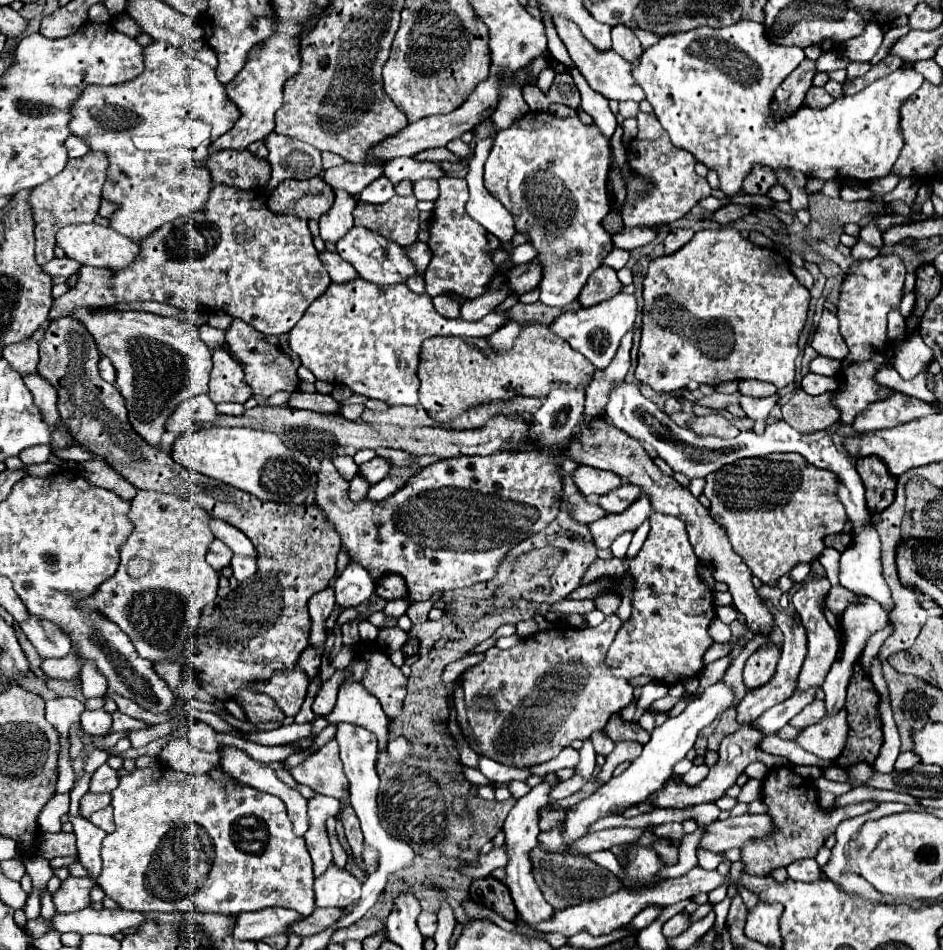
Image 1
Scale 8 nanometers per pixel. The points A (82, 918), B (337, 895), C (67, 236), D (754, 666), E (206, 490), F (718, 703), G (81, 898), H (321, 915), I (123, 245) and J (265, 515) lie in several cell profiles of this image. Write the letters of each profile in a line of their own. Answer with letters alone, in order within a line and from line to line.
A
B
C I
D
E J
F
G
H

